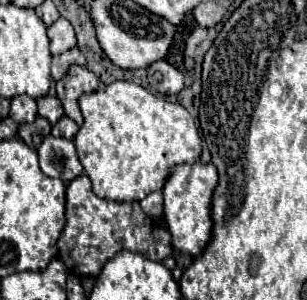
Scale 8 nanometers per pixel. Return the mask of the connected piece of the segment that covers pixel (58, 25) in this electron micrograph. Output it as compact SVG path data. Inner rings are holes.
M60 17L50 29L48 29L48 37L50 37L50 51L52 55L60 55L72 47L76 47L76 35L74 35L74 27Z

